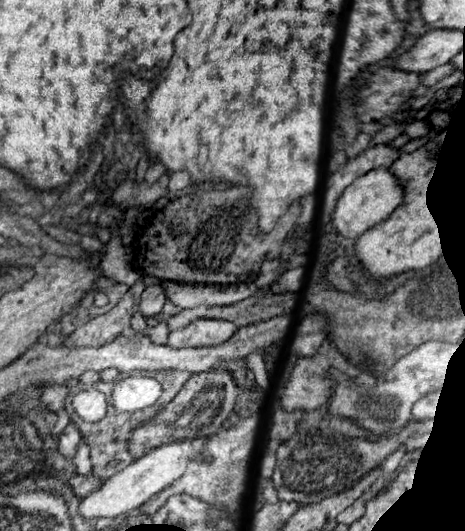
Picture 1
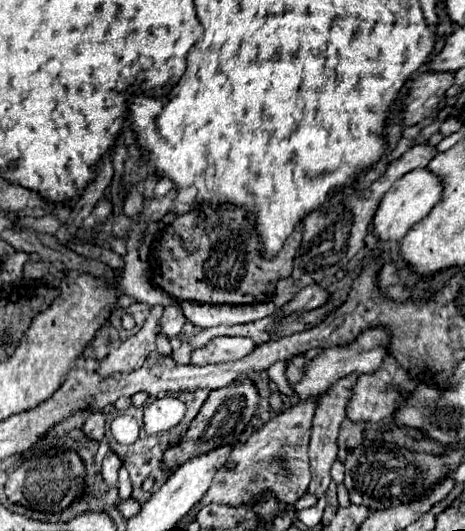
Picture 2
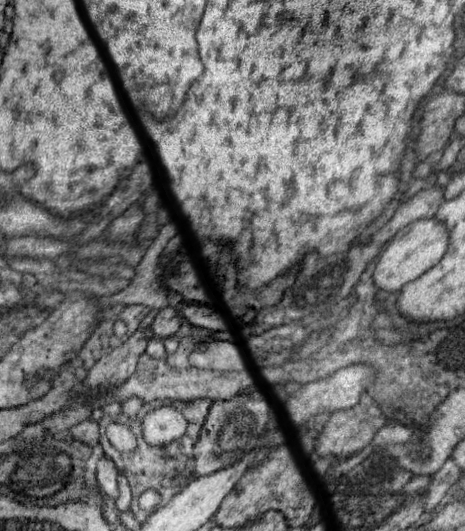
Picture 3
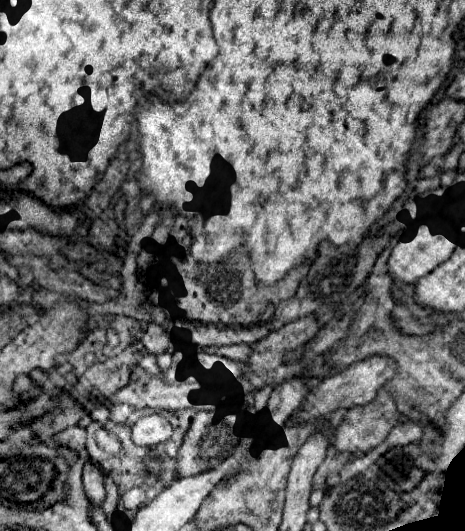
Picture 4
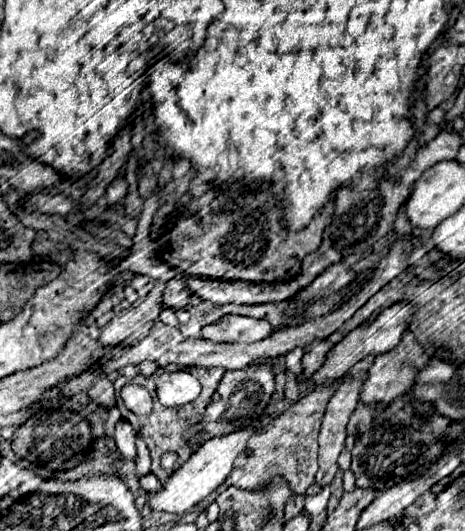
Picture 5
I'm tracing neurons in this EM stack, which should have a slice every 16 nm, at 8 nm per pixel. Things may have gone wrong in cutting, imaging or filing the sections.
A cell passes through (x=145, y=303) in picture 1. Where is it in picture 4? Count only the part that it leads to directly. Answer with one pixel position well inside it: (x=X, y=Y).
(x=156, y=341)

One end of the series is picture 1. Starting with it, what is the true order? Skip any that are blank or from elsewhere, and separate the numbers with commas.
1, 2, 5, 3, 4

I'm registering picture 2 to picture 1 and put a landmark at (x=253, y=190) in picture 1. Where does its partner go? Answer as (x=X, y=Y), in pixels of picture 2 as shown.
(x=259, y=211)

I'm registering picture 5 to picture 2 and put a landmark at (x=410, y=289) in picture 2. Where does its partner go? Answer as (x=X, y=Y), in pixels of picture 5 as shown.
(x=436, y=273)

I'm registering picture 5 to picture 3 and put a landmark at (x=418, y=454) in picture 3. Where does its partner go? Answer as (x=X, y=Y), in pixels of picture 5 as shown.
(x=457, y=395)

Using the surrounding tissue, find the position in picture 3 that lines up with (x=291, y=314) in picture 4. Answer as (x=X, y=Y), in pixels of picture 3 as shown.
(x=275, y=320)

